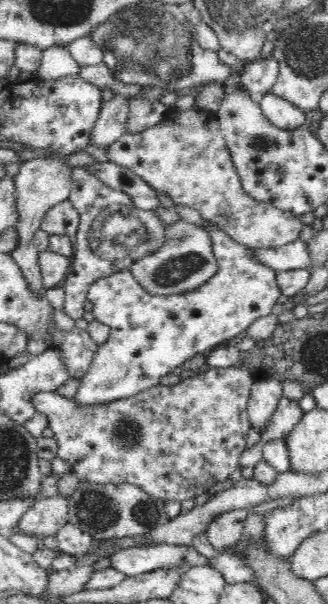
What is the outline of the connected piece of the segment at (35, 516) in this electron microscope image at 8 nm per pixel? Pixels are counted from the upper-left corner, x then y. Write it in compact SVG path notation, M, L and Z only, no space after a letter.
M57 494L36 500L17 523L17 530L26 535L57 535L68 523L69 497Z

